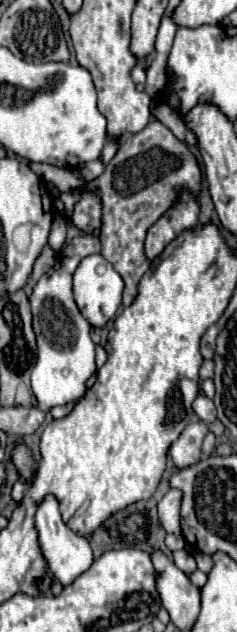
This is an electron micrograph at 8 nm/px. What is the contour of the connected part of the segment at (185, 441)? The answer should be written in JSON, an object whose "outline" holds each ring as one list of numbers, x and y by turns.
{"outline":[[193,422,181,432,169,448,169,456,177,468,187,468,201,458,201,444,207,432,209,428,205,422]]}

